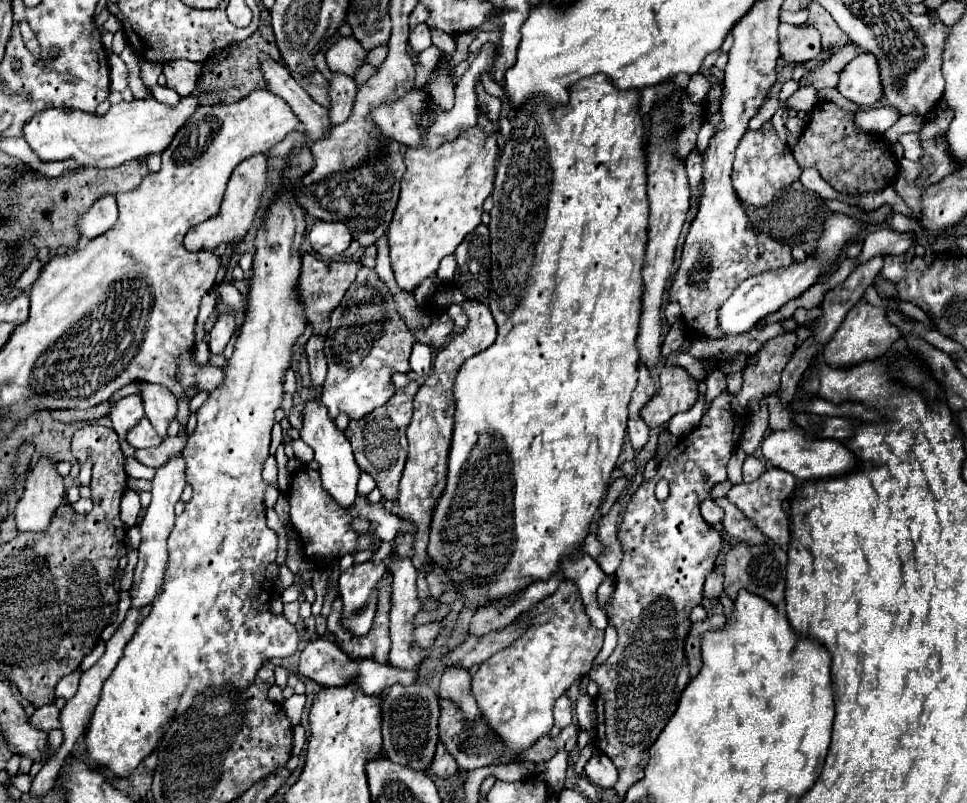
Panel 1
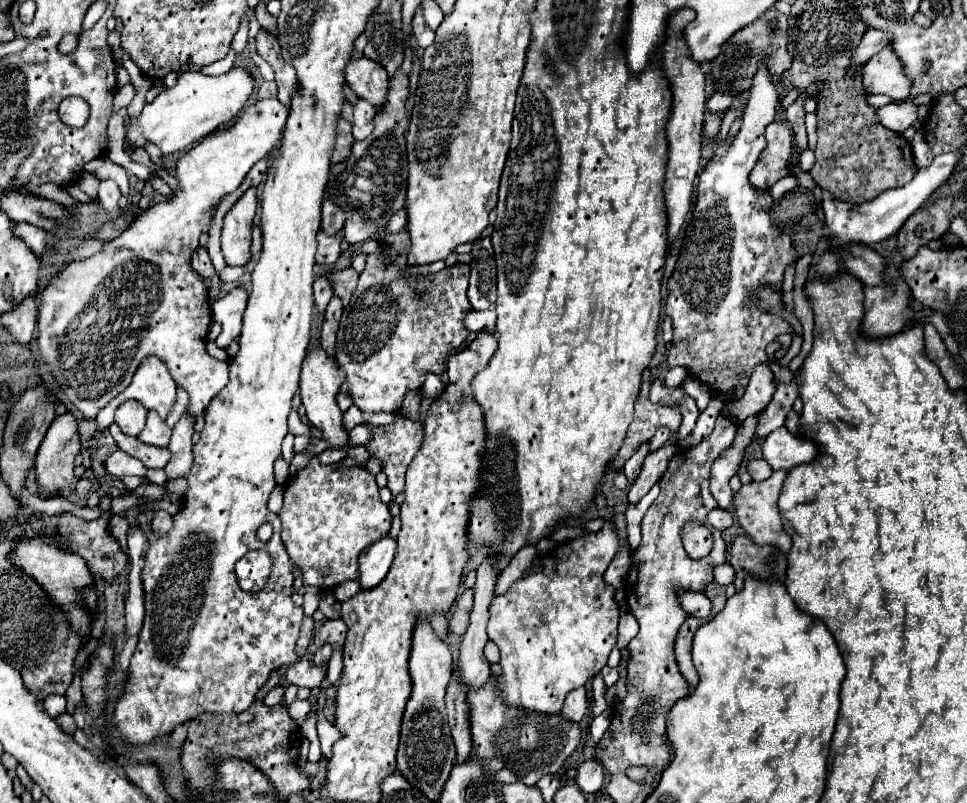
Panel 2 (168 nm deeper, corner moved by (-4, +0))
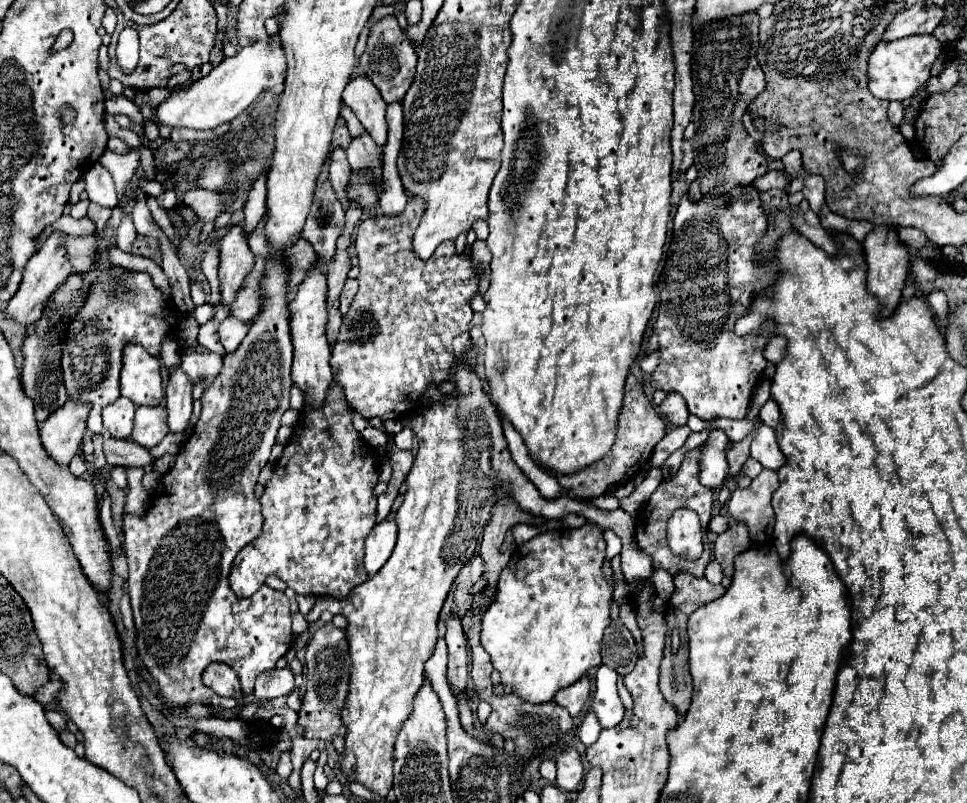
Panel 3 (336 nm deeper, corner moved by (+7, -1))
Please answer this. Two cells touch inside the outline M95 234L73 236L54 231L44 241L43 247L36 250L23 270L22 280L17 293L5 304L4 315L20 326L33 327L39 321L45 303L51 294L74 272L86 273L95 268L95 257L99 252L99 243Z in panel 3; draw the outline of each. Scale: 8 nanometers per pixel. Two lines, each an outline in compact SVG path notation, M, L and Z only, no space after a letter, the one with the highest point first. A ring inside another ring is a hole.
M54 231L47 241L44 241L43 247L36 250L36 253L27 262L17 293L5 304L5 318L20 324L20 326L33 327L34 323L41 318L45 303L49 301L51 294L55 293L55 290L72 274L73 268L64 248L64 234Z
M64 234L64 248L71 262L73 273L86 273L95 268L95 257L99 252L99 243L95 234L73 236Z

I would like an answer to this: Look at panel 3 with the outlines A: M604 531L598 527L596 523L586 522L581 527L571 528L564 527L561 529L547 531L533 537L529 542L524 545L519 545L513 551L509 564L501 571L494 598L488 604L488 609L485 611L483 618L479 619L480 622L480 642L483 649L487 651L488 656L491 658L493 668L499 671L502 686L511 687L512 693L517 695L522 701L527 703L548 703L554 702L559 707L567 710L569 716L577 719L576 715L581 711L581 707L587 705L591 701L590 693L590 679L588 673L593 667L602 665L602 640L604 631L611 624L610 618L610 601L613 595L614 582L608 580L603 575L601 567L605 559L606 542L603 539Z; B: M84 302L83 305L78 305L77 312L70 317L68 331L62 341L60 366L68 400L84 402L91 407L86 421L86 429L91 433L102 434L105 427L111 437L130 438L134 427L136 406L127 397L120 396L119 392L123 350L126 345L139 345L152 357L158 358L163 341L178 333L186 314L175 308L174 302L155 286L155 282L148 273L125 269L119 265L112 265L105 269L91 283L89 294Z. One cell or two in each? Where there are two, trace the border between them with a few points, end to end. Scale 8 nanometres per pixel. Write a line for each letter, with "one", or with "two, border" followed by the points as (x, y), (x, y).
A: two, border (587, 675), (584, 674), (575, 682), (561, 688), (554, 695), (552, 701)
B: two, border (119, 396), (101, 410), (101, 422), (104, 426)

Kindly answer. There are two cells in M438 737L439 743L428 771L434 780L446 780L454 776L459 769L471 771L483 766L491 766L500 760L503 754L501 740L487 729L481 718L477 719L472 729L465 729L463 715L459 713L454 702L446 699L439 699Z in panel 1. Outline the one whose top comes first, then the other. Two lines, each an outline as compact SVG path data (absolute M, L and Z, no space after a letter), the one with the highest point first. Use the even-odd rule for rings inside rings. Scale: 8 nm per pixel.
M439 699L438 737L439 743L446 747L446 751L453 756L459 769L462 770L471 771L483 766L491 766L500 760L503 754L501 740L494 736L490 729L487 729L481 718L477 719L472 729L465 729L463 715L459 713L454 702L446 699Z
M438 743L428 773L434 780L446 780L454 776L457 771L459 771L459 767L456 760L446 751L446 747L443 747L442 743Z

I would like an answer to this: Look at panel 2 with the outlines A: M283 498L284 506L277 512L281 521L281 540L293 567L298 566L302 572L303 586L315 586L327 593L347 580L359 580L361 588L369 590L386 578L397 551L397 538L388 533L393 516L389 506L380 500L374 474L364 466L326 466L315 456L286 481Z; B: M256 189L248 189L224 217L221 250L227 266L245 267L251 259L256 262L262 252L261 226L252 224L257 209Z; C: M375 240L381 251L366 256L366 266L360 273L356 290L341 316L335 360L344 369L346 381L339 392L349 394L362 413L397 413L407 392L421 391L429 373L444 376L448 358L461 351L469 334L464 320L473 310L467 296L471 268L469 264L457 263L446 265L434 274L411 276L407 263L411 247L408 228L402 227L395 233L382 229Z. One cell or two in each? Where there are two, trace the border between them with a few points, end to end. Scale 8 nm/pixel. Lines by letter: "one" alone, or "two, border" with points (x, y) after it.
A: two, border (388, 534), (376, 539), (357, 557), (359, 579)
B: two, border (253, 225), (250, 247), (251, 258)
C: one

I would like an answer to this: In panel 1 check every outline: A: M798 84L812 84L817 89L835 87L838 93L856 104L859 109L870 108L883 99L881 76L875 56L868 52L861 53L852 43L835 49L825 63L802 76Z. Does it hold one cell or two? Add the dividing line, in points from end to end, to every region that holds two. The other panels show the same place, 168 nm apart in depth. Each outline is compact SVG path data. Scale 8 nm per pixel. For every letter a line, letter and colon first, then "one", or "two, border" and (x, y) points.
A: two, border (859, 51), (838, 73), (836, 86)

